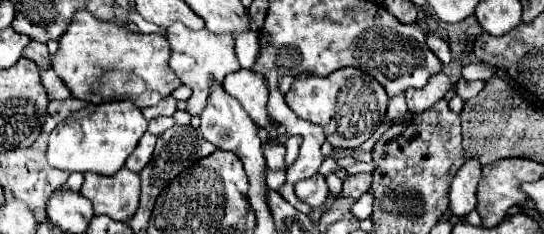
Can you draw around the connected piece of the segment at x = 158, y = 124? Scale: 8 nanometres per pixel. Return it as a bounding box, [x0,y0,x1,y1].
[149,117,175,135]

